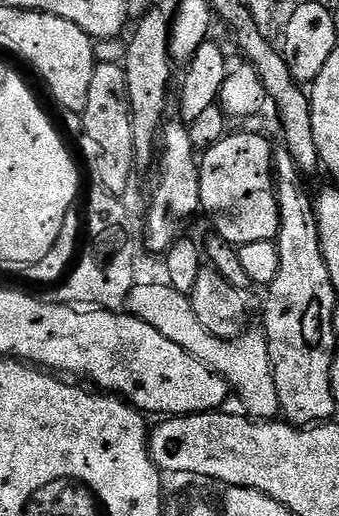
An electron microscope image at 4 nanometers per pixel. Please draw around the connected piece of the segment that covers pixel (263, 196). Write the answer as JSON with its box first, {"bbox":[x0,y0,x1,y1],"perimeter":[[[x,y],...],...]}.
{"bbox":[199,132,279,246],"perimeter":[[[235,132],[218,140],[212,148],[202,153],[199,164],[199,203],[202,211],[207,211],[211,219],[214,235],[220,236],[226,244],[238,246],[249,242],[274,240],[279,229],[279,207],[275,197],[275,178],[271,153],[273,151],[266,138],[255,132]]]}

